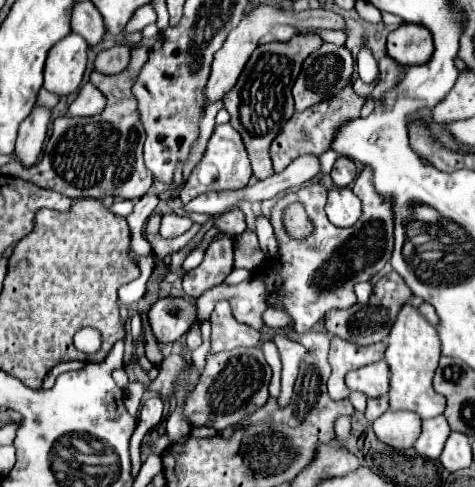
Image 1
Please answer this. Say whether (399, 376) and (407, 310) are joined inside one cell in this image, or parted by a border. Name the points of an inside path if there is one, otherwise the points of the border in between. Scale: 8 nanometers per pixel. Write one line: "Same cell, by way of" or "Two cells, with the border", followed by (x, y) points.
Same cell, by way of (406, 360)

